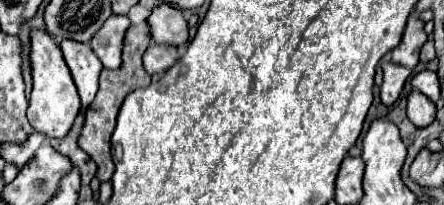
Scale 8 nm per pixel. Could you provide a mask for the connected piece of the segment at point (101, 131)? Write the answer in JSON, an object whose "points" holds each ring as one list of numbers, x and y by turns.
{"points":[[141,23,141,25,131,25,129,31,127,31,127,37,125,37,125,47,123,47,123,65,115,71,111,69,103,69,101,71,101,77,99,77,99,91,95,95,95,101,89,105,87,109,87,115,85,115,85,125,83,125,83,131,79,135,79,147,87,151,87,155,97,163,97,177,99,181,109,181,115,167,113,167,113,159,111,159,111,133,115,129,115,119,117,119,117,113,121,109,121,103,123,99,133,91,133,89,139,89,139,87,149,87,151,83,151,77,145,73,143,69,143,63,141,63,141,57,145,53,145,49,149,47,151,39,149,39,149,29,147,29,147,23]]}

